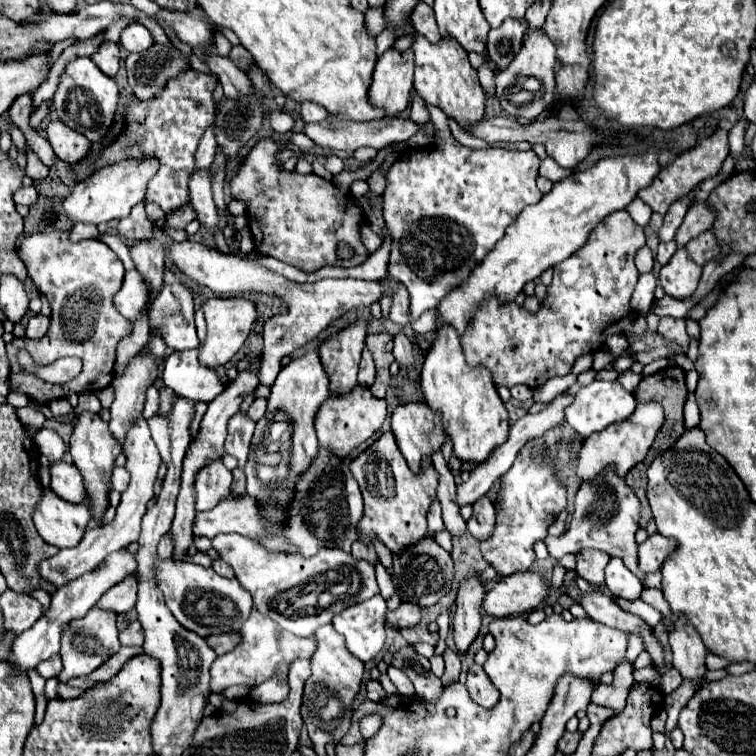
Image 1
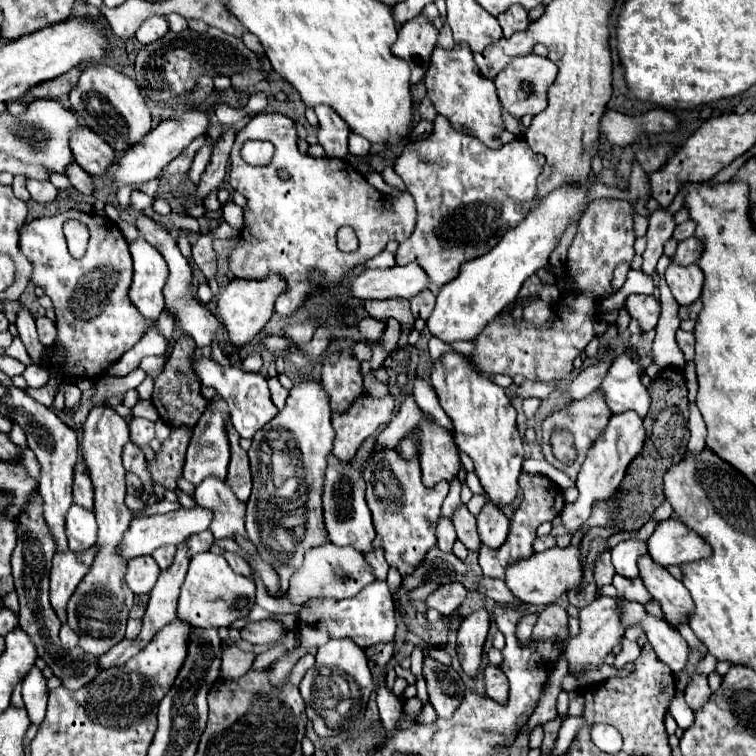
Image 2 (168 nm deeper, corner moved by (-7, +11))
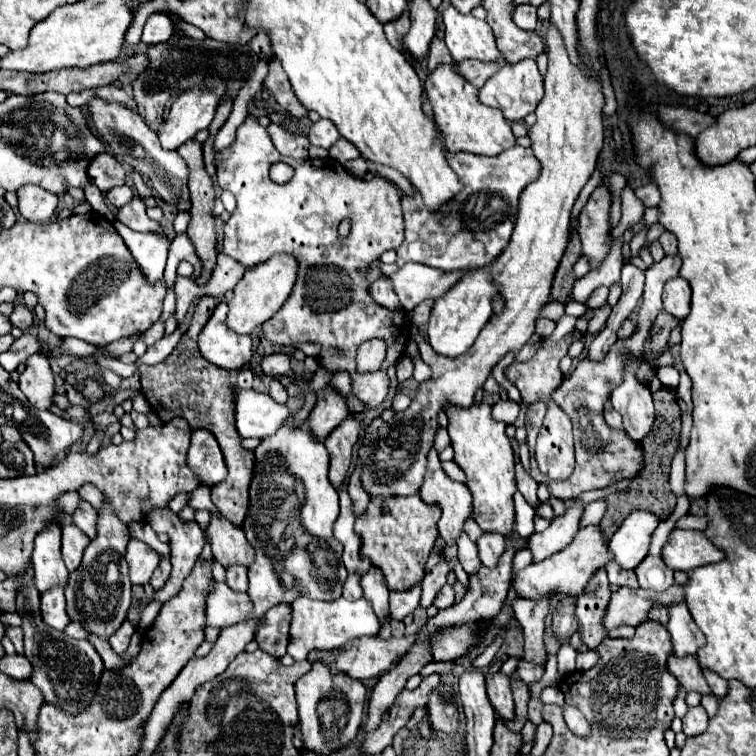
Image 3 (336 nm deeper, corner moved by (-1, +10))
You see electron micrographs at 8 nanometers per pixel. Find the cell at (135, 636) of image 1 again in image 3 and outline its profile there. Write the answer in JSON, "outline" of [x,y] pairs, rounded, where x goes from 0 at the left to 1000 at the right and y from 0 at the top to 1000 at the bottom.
{"outline":[[[164,821],[161,829],[143,845],[143,851],[153,866],[164,866],[164,861],[172,853],[172,843],[177,840],[177,835],[180,835],[180,829],[172,821]]]}

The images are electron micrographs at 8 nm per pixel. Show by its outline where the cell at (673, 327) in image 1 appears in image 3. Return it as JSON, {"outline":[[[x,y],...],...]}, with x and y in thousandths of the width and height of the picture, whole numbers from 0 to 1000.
{"outline":[[[899,491],[899,509],[897,509],[897,525],[907,533],[907,538],[910,538],[910,546],[915,544],[915,528],[913,528],[913,515],[915,515],[915,507],[913,507],[913,499],[905,493],[905,491]]]}

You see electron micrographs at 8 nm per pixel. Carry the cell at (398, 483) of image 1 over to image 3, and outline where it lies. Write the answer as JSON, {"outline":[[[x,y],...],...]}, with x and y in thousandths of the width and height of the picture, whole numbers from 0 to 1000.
{"outline":[[[553,655],[511,657],[511,660],[492,657],[484,679],[479,684],[474,684],[474,689],[468,692],[468,702],[476,708],[476,716],[479,716],[476,729],[479,729],[481,737],[489,739],[489,745],[495,750],[505,753],[516,782],[540,782],[550,771],[558,769],[563,739],[566,739],[569,729],[574,726],[574,718],[579,713],[579,697],[577,697],[579,687],[582,687],[582,671],[579,668],[563,668]]]}

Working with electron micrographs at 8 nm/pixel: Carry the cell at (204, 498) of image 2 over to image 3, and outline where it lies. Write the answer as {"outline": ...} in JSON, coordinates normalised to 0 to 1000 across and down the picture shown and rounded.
{"outline":[[[280,681],[278,694],[275,694],[275,708],[280,713],[283,739],[296,753],[307,747],[331,750],[336,745],[336,726],[333,721],[328,721],[323,702],[302,692],[296,684]]]}

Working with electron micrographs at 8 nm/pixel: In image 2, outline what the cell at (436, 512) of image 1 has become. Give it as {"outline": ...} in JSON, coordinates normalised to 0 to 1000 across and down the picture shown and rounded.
{"outline":[[[582,683],[579,685],[577,712],[579,712],[579,722],[585,728],[598,728],[598,720],[603,714],[603,704],[601,704],[601,696],[598,696],[598,688],[595,685],[590,685],[590,683]]]}

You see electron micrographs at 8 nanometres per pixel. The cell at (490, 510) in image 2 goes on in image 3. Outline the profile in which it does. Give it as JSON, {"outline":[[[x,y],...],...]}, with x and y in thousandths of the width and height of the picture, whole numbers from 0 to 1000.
{"outline":[[[656,705],[638,708],[632,713],[632,731],[635,731],[638,747],[651,753],[659,745],[661,734],[667,731],[667,724],[669,724],[669,713],[664,708],[656,708]]]}

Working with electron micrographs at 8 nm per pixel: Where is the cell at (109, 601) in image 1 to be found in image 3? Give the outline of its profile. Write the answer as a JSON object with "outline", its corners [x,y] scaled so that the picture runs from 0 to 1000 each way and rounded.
{"outline":[[[172,713],[169,729],[167,729],[167,742],[172,747],[172,769],[177,774],[190,774],[198,769],[204,753],[209,750],[212,734],[190,716]]]}

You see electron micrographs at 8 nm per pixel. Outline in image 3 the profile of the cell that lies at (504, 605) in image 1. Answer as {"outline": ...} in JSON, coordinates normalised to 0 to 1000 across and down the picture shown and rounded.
{"outline":[[[778,694],[762,705],[759,716],[746,729],[741,729],[714,745],[704,745],[704,747],[693,750],[685,758],[685,763],[677,769],[677,774],[680,774],[683,784],[693,792],[709,792],[709,790],[717,790],[728,782],[767,787],[778,776],[783,761],[810,739],[812,739],[812,734],[804,724],[804,716],[799,713],[799,708],[794,702],[794,694]]]}

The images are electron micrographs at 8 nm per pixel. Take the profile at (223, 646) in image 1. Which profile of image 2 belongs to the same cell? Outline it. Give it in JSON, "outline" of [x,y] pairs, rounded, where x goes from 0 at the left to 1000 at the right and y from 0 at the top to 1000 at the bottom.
{"outline":[[[365,820],[328,823],[317,833],[320,847],[328,847],[333,852],[362,852],[373,839],[376,839],[376,828],[370,823],[365,823]]]}

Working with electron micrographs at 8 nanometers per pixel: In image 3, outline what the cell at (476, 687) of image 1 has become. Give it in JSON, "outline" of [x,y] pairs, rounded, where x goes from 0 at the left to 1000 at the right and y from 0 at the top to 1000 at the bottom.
{"outline":[[[667,890],[646,893],[643,911],[646,911],[646,925],[653,933],[656,943],[669,954],[680,954],[680,925],[677,925],[672,893],[667,893]]]}

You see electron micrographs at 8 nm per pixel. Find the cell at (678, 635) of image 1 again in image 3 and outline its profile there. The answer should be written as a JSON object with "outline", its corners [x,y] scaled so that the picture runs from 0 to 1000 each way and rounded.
{"outline":[[[915,935],[915,938],[910,938],[902,956],[905,956],[905,964],[902,964],[905,972],[918,975],[918,972],[931,970],[931,964],[937,962],[937,946],[929,935]]]}

